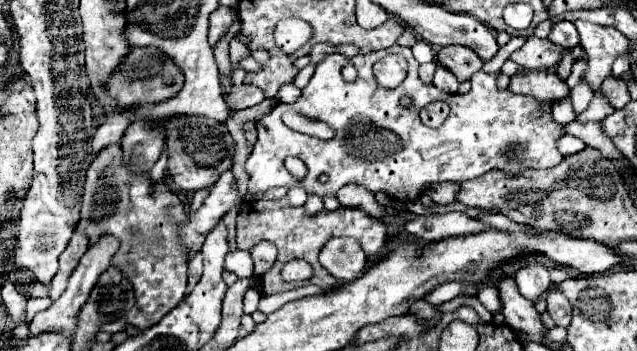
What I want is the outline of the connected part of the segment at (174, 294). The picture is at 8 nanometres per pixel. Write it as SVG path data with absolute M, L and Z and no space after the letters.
M112 144L104 148L90 164L84 186L84 210L110 214L94 220L82 220L78 224L78 230L90 236L90 244L94 244L100 232L108 232L120 238L120 252L112 258L112 264L118 266L136 288L136 306L126 314L126 318L138 330L146 330L152 324L158 324L162 316L166 316L182 302L186 292L188 260L180 244L178 230L182 224L186 224L188 214L180 198L172 194L164 182L160 182L154 192L150 190L150 178L142 176L142 180L134 180L134 176L122 168L122 148Z

